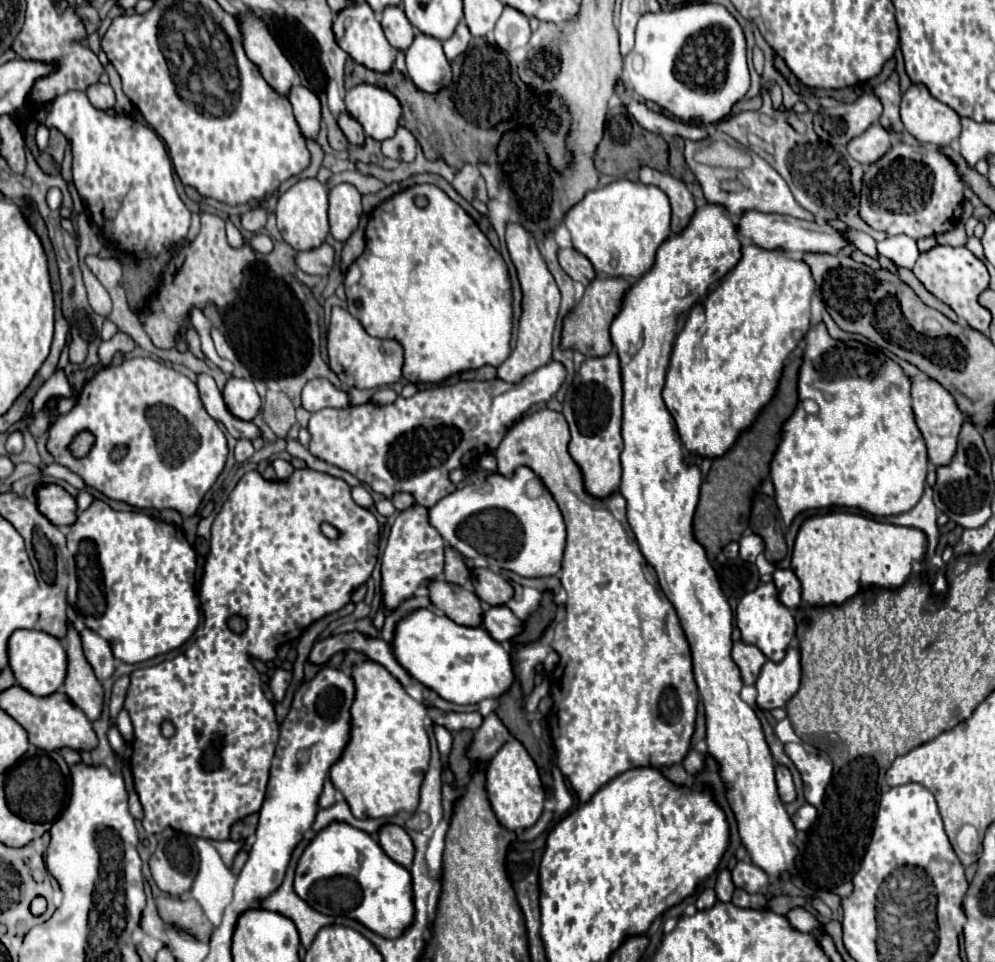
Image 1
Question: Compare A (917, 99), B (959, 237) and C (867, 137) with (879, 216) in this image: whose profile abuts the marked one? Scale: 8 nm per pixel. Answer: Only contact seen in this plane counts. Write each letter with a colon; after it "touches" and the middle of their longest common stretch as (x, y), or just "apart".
A: touches (924, 143)
B: touches (948, 231)
C: touches (880, 156)

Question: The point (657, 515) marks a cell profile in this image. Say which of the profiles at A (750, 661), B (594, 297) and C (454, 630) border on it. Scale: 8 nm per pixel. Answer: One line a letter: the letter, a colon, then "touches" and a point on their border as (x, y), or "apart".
A: touches (736, 664)
B: touches (615, 315)
C: apart

